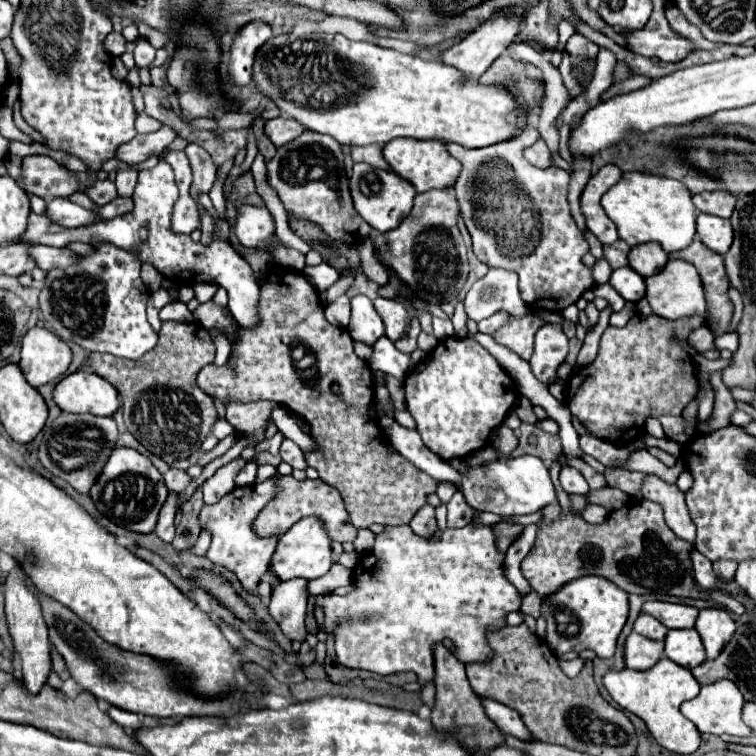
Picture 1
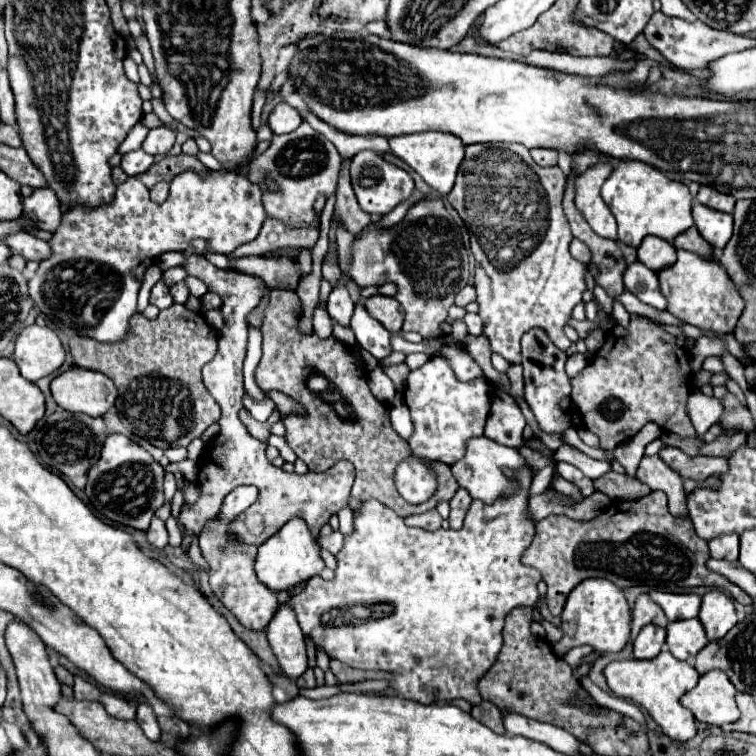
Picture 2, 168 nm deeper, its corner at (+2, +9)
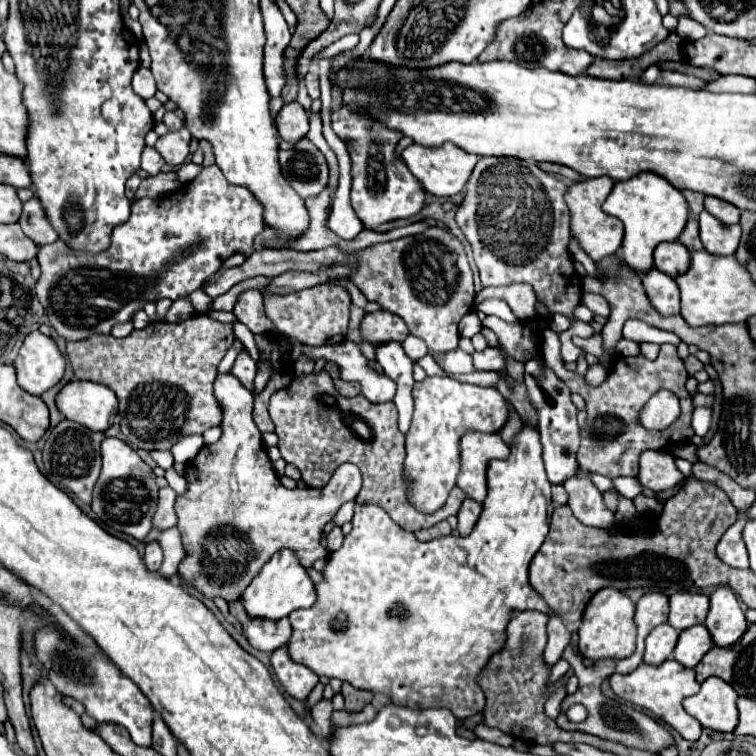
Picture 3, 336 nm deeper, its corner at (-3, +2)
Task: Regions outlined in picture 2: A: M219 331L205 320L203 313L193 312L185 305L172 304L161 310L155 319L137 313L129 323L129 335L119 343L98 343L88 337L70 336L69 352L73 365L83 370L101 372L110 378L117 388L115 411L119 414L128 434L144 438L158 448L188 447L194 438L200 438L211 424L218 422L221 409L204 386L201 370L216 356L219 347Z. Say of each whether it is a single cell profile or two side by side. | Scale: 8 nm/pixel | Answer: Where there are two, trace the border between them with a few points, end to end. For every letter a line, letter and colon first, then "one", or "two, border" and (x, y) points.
A: one

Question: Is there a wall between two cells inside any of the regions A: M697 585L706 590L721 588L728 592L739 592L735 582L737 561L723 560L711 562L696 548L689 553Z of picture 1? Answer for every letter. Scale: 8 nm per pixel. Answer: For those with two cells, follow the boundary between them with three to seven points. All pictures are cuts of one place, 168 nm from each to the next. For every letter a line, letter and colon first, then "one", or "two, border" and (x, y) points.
A: two, border (713, 562), (713, 573), (717, 577), (724, 581), (734, 580)

